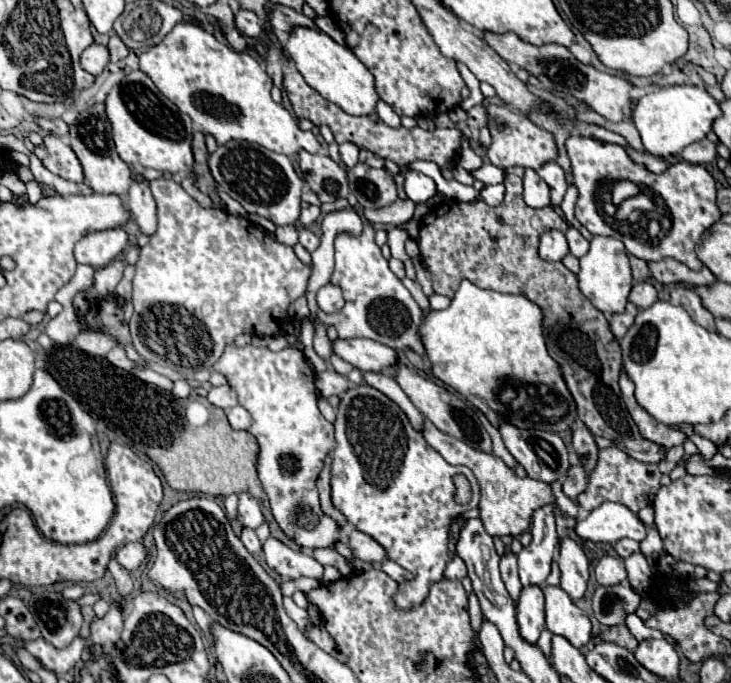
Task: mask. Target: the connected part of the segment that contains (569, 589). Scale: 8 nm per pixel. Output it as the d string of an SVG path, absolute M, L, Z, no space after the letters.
M572 539L562 541L558 565L560 565L560 571L562 571L560 587L570 595L572 601L584 597L588 577L590 577L588 575L590 565L588 565L588 559L586 559L584 551Z

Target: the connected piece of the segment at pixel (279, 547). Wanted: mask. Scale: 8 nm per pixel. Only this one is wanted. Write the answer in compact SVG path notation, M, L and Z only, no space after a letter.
M268 537L262 543L262 553L264 553L264 561L266 565L278 573L280 577L290 577L290 579L298 579L298 577L314 577L314 579L322 579L324 567L308 553L302 551L294 551L290 547L286 547L282 541Z

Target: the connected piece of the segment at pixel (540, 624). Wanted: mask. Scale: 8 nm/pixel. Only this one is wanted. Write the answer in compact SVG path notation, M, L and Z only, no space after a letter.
M530 585L522 589L516 621L522 639L526 639L530 645L536 645L544 629L544 595L540 587Z

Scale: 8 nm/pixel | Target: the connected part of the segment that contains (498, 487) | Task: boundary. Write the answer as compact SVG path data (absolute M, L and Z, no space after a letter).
M428 419L424 421L422 435L428 441L428 445L434 447L450 465L466 465L474 473L474 477L478 479L478 485L480 485L480 505L478 505L480 519L492 537L504 537L504 535L520 537L520 533L524 533L530 527L532 513L538 507L556 505L556 497L554 497L552 487L548 483L534 481L530 477L524 477L524 479L518 477L514 473L514 469L510 469L500 457L496 457L492 453L478 451L478 449L470 447L468 443L438 431Z

